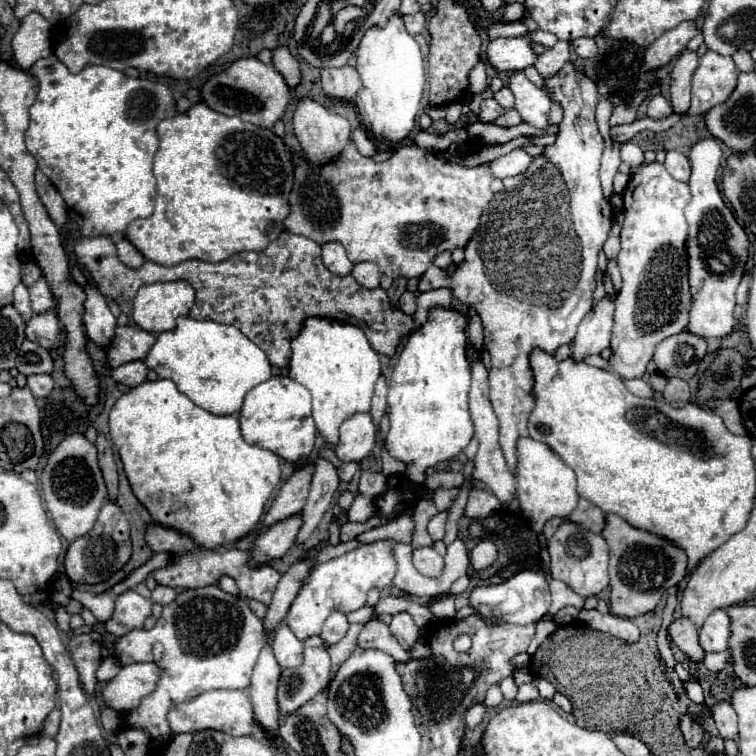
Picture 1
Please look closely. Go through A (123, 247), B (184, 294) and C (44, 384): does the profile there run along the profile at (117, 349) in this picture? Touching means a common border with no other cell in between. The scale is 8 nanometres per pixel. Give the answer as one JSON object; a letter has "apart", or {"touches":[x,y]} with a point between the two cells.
{"A":"apart","B":{"touches":[145,330]},"C":"apart"}

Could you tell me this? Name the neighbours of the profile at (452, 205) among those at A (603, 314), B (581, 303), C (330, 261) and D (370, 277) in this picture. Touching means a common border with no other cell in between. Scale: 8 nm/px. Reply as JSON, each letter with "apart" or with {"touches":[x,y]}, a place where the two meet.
{"A":"apart","B":{"touches":[479,221]},"C":{"touches":[344,248]},"D":{"touches":[372,262]}}

